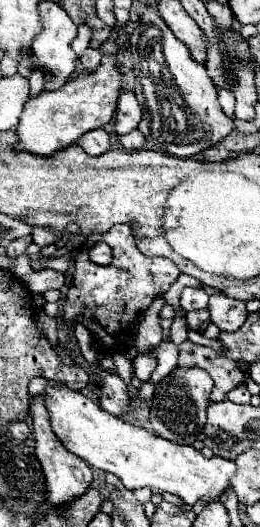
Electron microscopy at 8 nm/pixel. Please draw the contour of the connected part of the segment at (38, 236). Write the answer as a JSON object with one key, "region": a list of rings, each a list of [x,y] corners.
{"region":[[[33,228],[31,238],[33,238],[33,242],[35,242],[39,248],[43,248],[43,246],[47,246],[47,244],[55,244],[59,236],[57,236],[57,234],[51,236],[49,228],[47,228],[47,230],[45,230],[45,228]]]}

